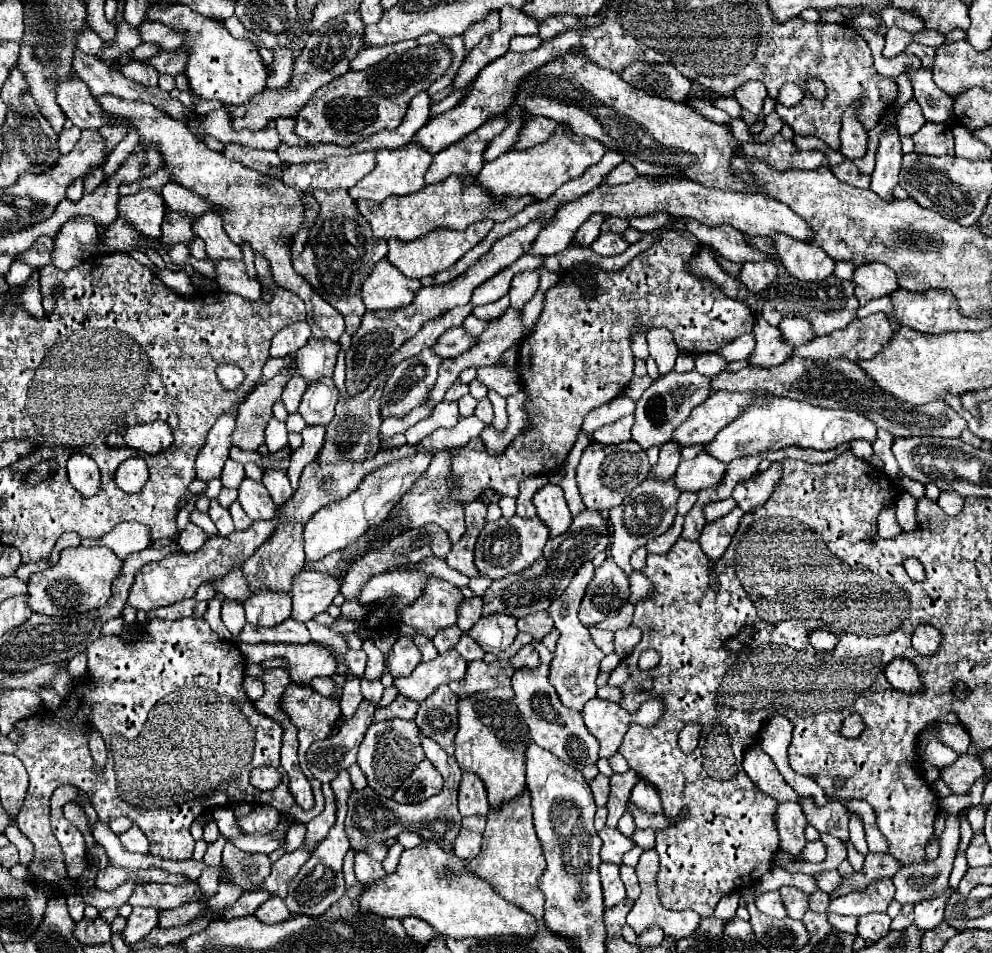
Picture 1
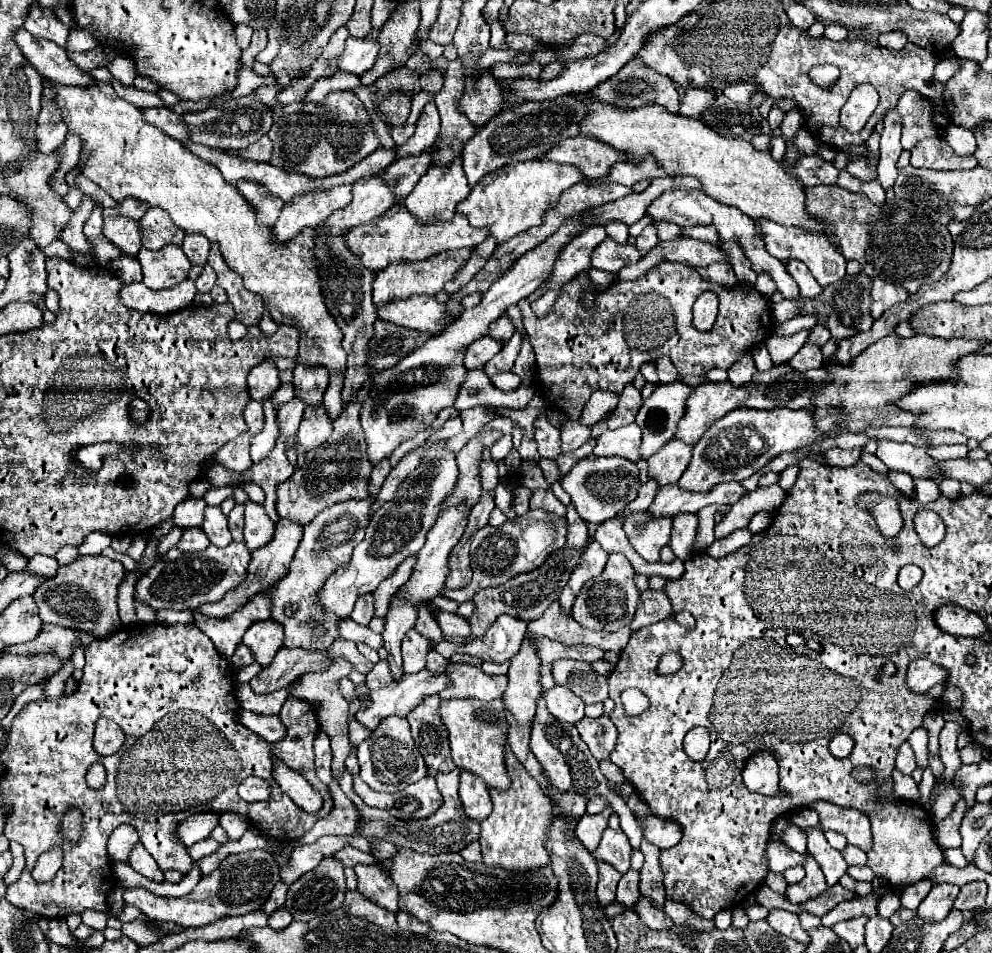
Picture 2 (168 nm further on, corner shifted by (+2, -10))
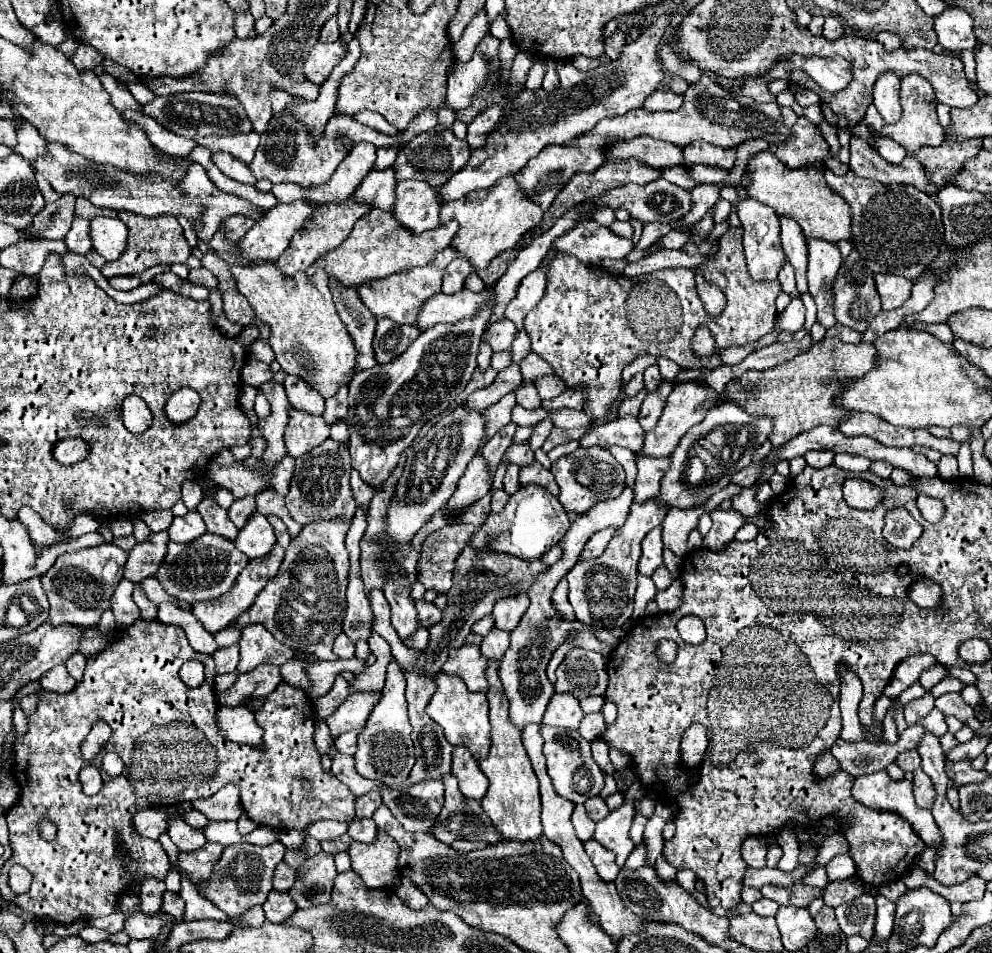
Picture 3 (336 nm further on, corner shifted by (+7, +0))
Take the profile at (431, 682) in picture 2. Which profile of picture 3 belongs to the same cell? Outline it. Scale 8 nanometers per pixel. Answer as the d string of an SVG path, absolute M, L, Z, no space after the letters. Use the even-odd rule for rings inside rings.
M357 691L351 693L343 705L327 719L331 737L339 737L345 731L351 729L361 729L365 727L365 721L369 717L369 713L373 711L373 707L377 705L377 701L381 699L379 691Z

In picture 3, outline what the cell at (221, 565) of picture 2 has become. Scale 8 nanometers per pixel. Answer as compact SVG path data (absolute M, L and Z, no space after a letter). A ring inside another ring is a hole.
M205 533L191 543L169 541L169 551L163 557L163 561L153 577L163 585L167 595L171 595L175 599L185 599L187 603L193 605L197 601L217 599L219 595L227 593L233 587L235 577L241 573L241 569L247 563L249 563L249 559L245 557L245 553L241 553L235 547L233 541Z

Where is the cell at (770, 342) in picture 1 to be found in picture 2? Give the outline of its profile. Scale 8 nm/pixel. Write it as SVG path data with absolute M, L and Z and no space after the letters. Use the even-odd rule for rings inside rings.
M806 343L792 359L790 365L796 371L808 371L808 369L818 369L824 365L824 357L822 357L822 349L814 347L814 343Z

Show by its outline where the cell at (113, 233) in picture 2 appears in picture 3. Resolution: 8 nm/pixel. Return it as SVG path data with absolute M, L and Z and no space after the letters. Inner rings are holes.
M95 217L91 219L93 249L107 261L117 261L127 245L127 225L121 219Z

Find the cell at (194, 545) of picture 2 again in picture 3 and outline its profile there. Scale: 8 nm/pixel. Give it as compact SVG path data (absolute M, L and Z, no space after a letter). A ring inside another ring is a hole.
M189 511L183 517L175 517L169 527L169 537L173 543L189 543L205 533L205 523L197 511Z

